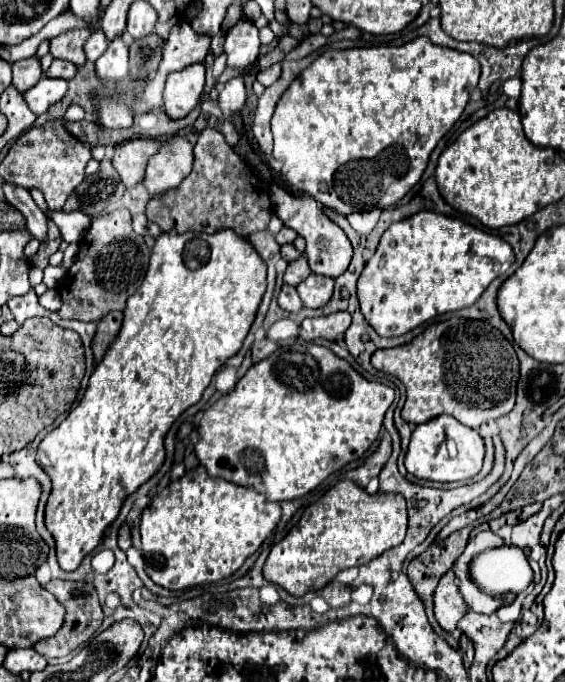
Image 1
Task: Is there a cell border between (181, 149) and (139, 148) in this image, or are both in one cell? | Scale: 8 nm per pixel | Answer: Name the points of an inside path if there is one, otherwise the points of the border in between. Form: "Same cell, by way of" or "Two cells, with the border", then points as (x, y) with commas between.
Two cells, with the border (143, 182), (145, 177), (146, 164), (151, 159), (151, 157), (153, 157), (157, 152), (159, 152), (162, 140)

